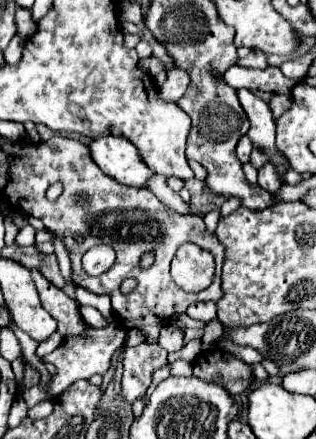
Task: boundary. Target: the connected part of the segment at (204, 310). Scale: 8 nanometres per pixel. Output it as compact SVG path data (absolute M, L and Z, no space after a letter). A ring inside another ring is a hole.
M201 302L201 304L193 304L187 314L193 320L201 320L201 322L211 322L217 316L217 306L213 302Z

